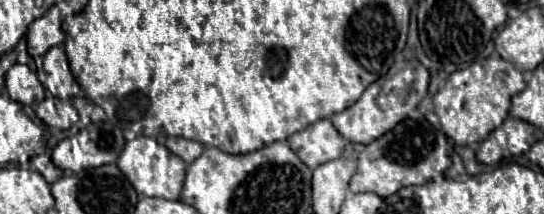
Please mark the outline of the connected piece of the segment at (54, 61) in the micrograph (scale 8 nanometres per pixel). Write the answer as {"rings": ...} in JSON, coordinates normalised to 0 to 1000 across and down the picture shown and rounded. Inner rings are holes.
{"rings":[[[96,220],[81,257],[79,322],[86,355],[79,397],[97,449],[129,472],[136,444],[147,435],[147,402],[129,341],[125,276],[114,220]]]}

